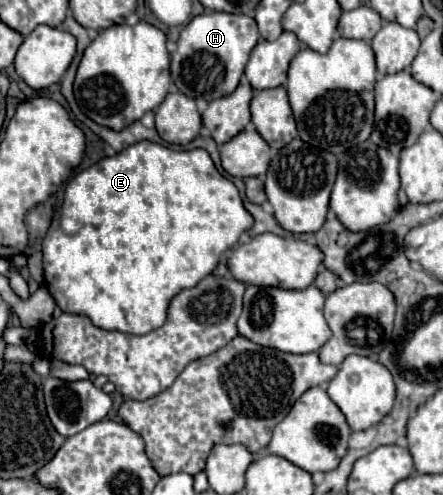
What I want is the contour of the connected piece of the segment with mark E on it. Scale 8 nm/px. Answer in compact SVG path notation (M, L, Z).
M138 141L130 147L126 147L124 151L120 151L114 157L106 157L102 161L98 161L96 165L80 171L68 185L64 191L64 203L62 207L54 213L50 229L42 241L42 253L44 253L44 283L48 287L48 291L52 293L52 297L56 299L56 305L64 311L64 313L72 313L72 315L86 315L90 317L90 321L104 329L104 331L120 331L120 333L134 333L134 335L144 335L152 329L158 329L160 325L164 325L166 321L166 311L168 305L172 301L172 297L176 293L180 293L182 289L190 289L194 287L200 279L204 279L206 275L210 275L214 271L214 267L218 265L218 257L220 253L224 253L224 249L230 249L238 237L248 231L252 227L254 219L252 215L244 209L242 199L238 195L238 189L232 181L228 181L226 177L222 177L218 173L218 169L214 167L210 155L204 149L190 149L190 151L176 151L152 141Z

